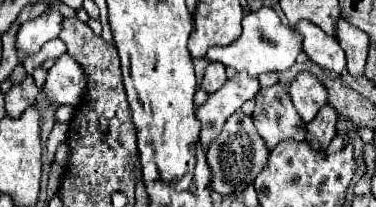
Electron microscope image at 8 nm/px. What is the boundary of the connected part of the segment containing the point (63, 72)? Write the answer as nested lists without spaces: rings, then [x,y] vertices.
[[[67,53],[61,55],[55,65],[49,69],[49,79],[45,83],[45,93],[55,105],[77,105],[81,103],[87,79],[83,67]]]

